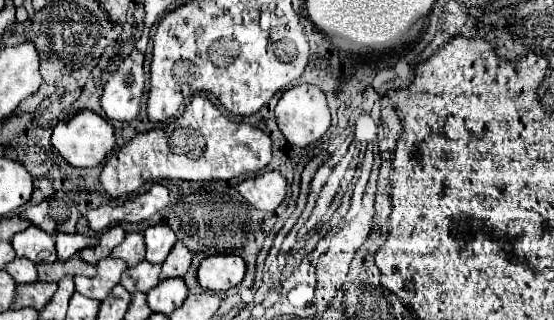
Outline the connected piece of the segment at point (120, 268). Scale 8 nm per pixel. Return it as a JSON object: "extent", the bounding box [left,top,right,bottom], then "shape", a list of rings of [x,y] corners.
{"extent":[73,257,127,301],"shape":[[[105,257],[103,261],[97,263],[97,275],[95,277],[73,277],[75,281],[75,289],[77,293],[103,301],[103,297],[107,297],[107,293],[119,283],[121,273],[127,269],[127,265],[119,259],[113,257]]]}

